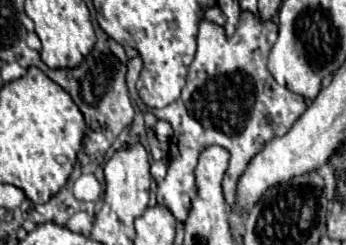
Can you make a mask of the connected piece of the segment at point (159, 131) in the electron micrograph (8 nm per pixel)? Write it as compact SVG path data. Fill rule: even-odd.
M158 120L155 126L155 134L161 143L169 143L174 134L174 130L168 122Z

